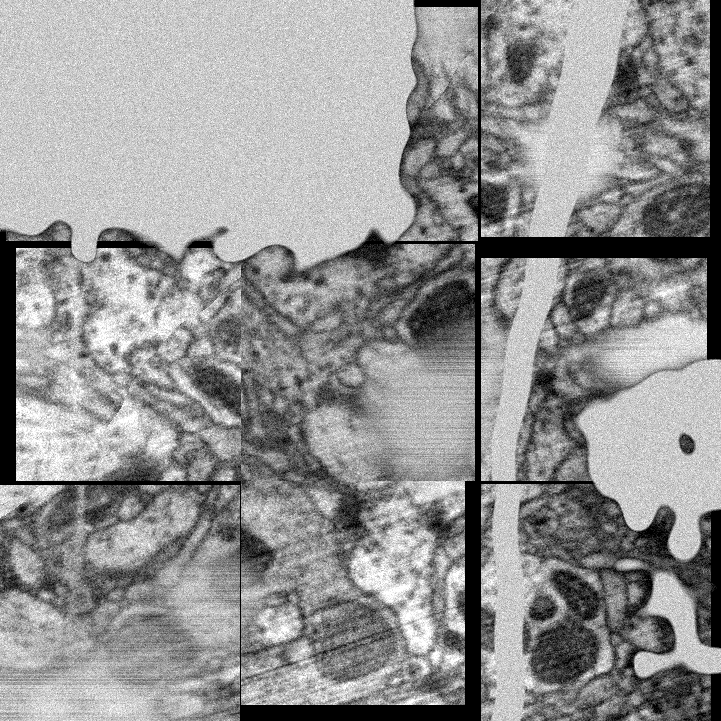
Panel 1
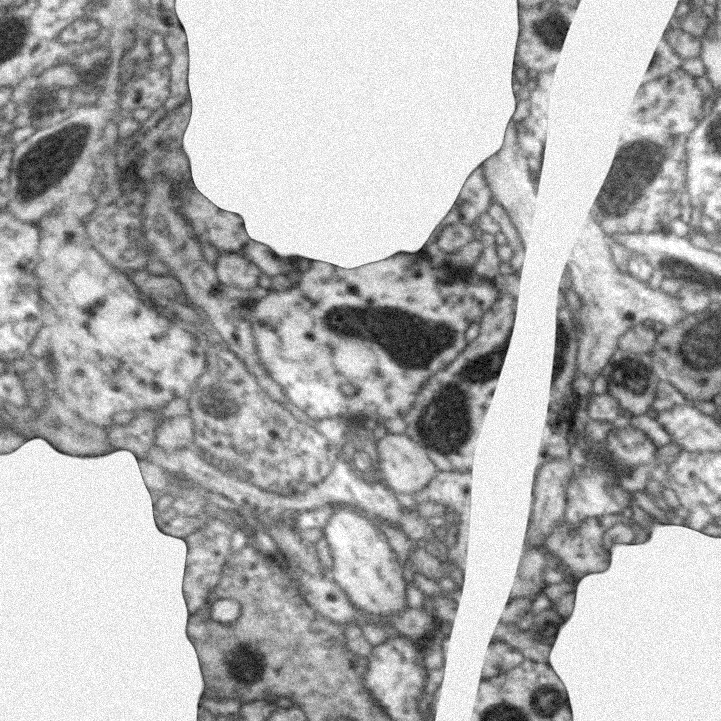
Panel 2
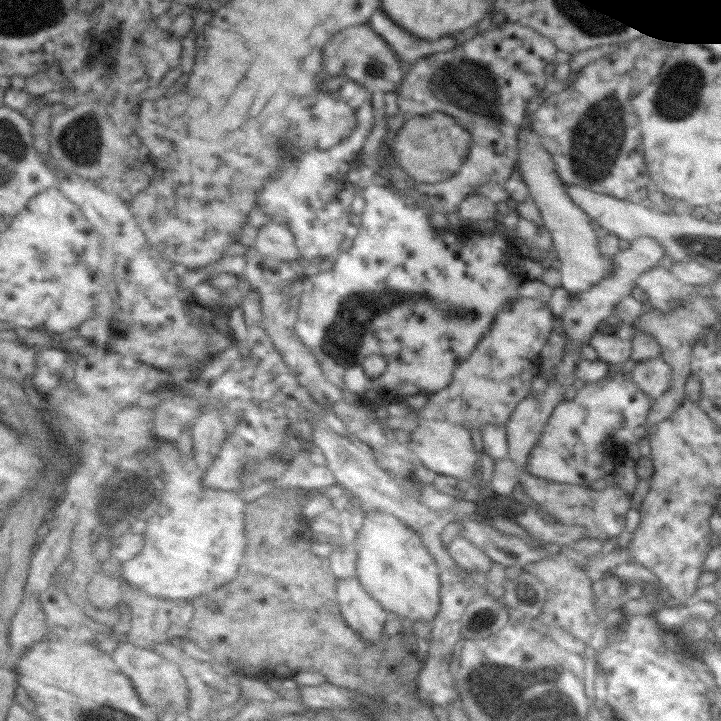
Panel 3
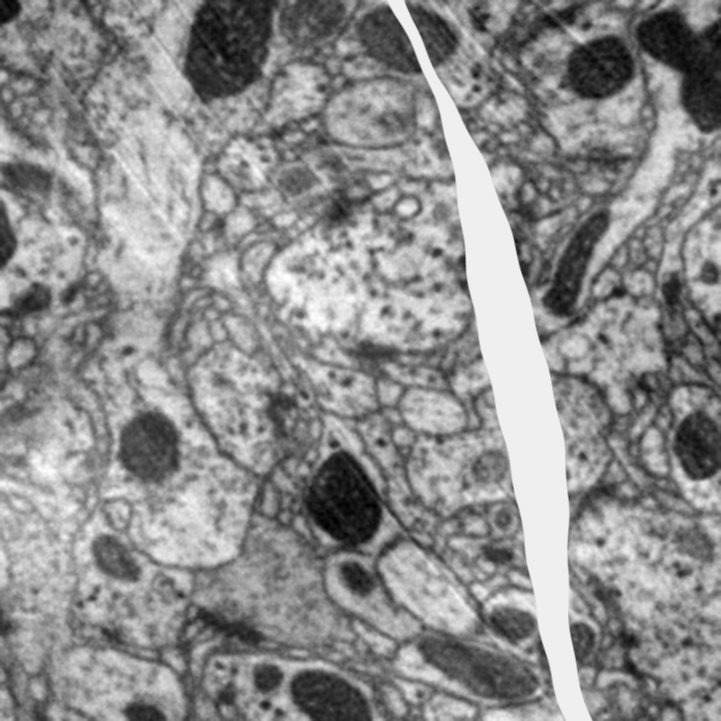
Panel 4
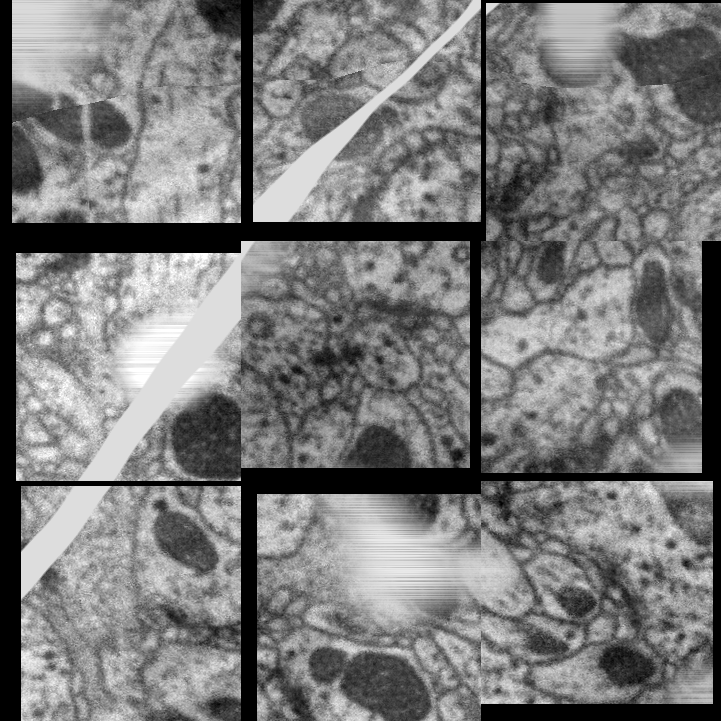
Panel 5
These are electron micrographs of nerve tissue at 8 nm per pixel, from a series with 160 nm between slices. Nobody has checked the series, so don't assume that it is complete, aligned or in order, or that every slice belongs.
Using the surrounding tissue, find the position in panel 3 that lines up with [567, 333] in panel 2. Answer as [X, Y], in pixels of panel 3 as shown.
[546, 297]

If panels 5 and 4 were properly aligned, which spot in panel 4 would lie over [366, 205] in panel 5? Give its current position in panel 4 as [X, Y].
[308, 252]

